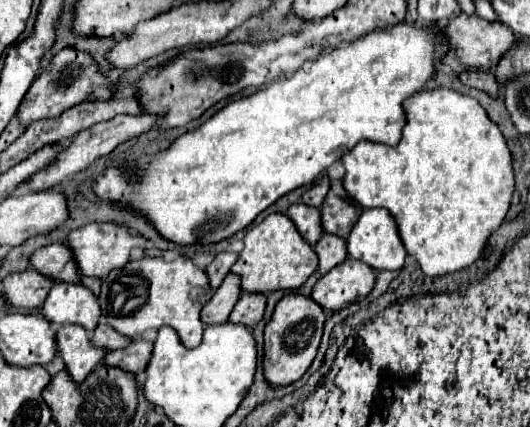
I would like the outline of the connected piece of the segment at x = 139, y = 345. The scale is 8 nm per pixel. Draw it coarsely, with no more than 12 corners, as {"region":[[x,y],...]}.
{"region":[[134,340],[128,348],[110,350],[108,366],[140,374],[150,362],[154,344]]}

